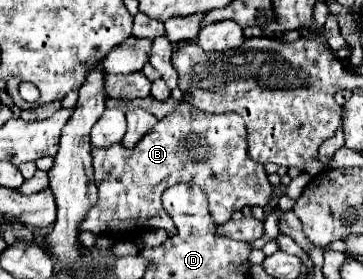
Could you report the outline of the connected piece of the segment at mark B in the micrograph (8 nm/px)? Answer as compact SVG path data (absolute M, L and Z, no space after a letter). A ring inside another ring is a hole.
M182 102L178 110L168 114L168 118L162 118L134 148L126 148L122 144L94 148L92 160L100 200L84 217L80 232L90 231L96 236L112 236L120 240L134 236L140 238L150 228L164 228L170 236L174 236L176 226L172 218L168 218L168 214L164 212L160 196L168 186L174 186L178 182L196 182L202 186L202 190L208 196L210 214L216 220L216 224L228 222L232 212L242 210L244 206L266 206L272 196L272 186L266 180L264 166L248 158L244 120L238 114L206 114L192 108L186 102Z

